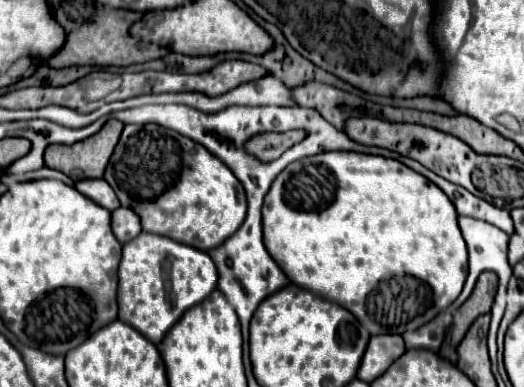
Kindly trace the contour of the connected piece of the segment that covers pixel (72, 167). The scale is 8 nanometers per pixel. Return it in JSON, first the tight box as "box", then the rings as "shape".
{"box":[45,120,123,182],"shape":[[[107,120],[99,134],[83,142],[75,142],[73,146],[51,144],[45,152],[45,166],[67,174],[75,182],[83,178],[103,178],[121,130],[123,124],[119,120]]]}

